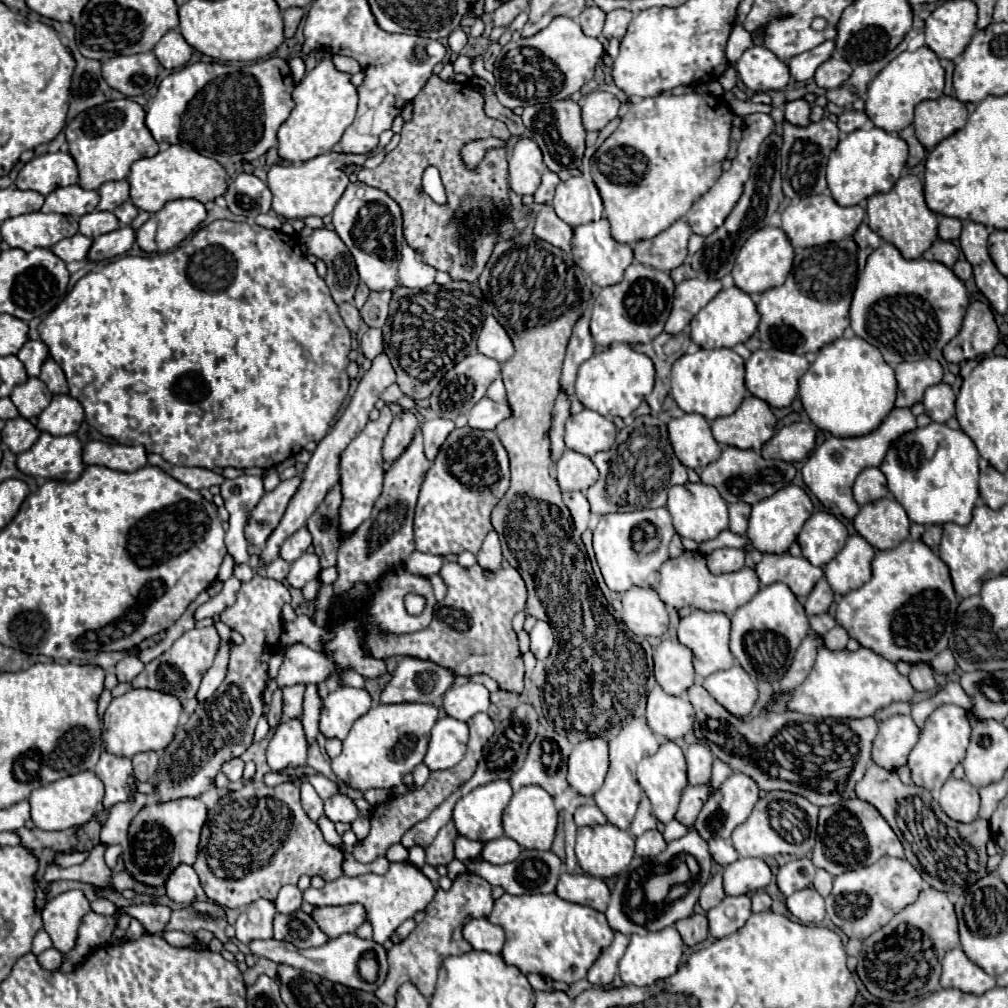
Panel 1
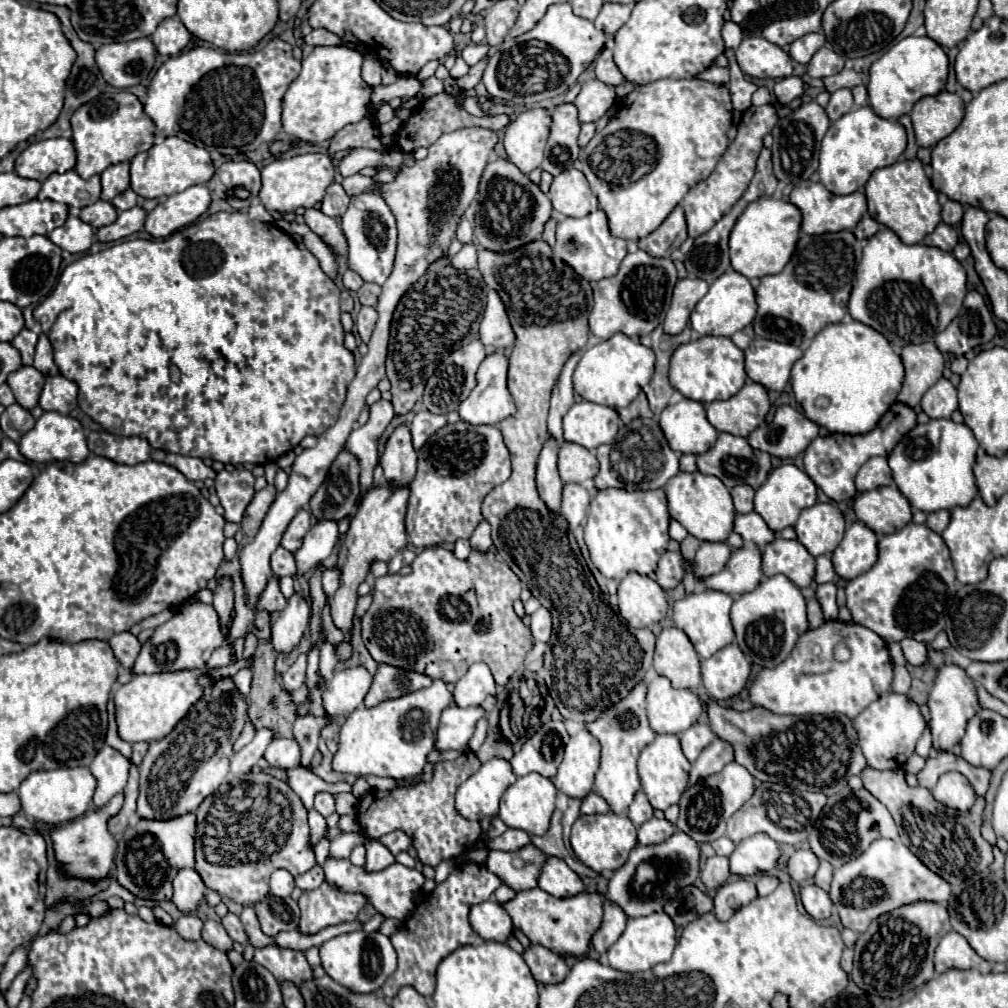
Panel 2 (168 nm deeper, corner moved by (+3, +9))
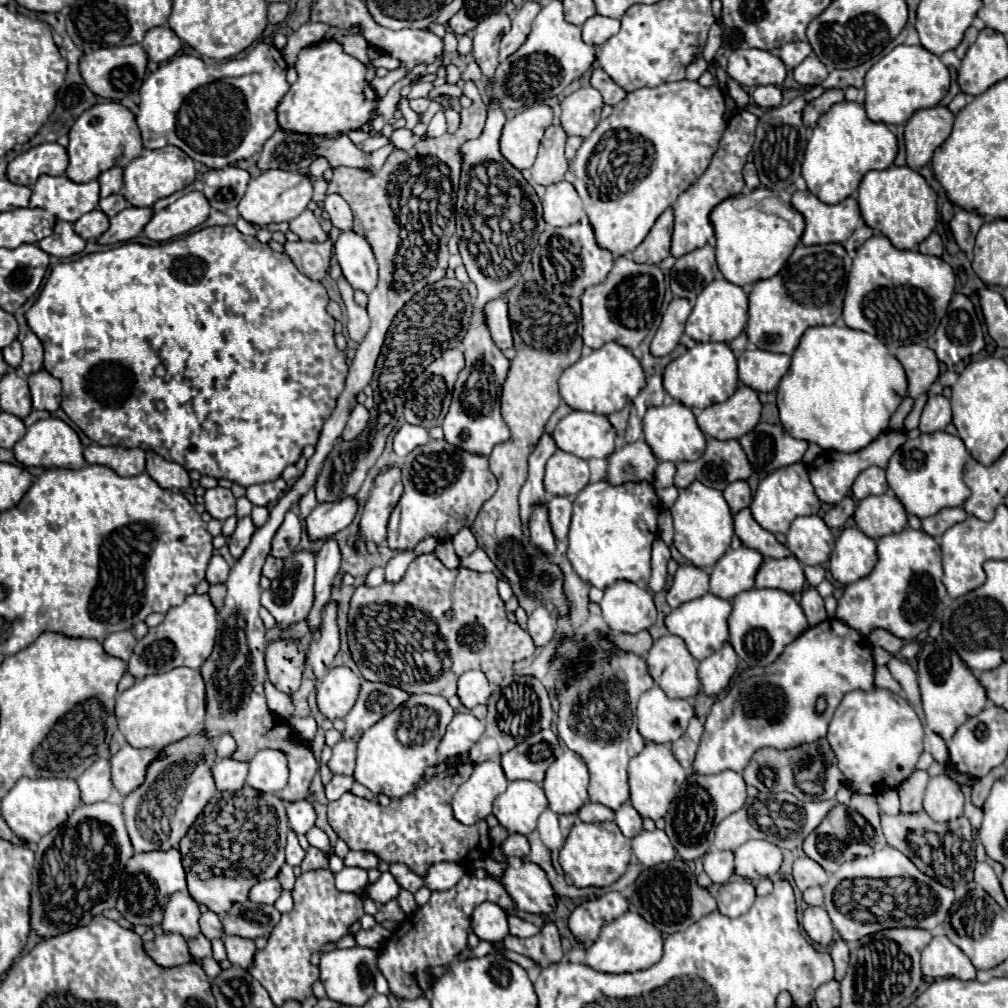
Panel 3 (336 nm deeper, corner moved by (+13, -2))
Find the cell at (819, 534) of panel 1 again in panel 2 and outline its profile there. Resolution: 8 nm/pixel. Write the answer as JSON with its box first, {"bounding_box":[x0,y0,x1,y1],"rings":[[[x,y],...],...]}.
{"bounding_box":[796,503,844,555],"rings":[[[816,503],[800,513],[796,523],[798,541],[810,555],[830,555],[844,535],[844,517],[838,507],[830,503]]]}

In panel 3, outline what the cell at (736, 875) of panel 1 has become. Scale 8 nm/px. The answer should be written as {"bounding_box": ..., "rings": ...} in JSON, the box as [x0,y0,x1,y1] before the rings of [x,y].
{"bounding_box":[734,840,782,880],"rings":[[[748,840],[734,854],[736,874],[748,880],[772,876],[782,866],[782,850],[766,840]]]}

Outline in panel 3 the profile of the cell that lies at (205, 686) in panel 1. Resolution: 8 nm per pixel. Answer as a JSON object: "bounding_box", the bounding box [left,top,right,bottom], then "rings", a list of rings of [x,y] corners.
{"bounding_box":[206,554,230,584],"rings":[[[214,554],[214,556],[212,556],[212,560],[210,560],[210,564],[208,564],[206,580],[208,580],[210,584],[216,584],[216,582],[226,582],[228,572],[230,572],[228,562],[226,562],[220,554]]]}

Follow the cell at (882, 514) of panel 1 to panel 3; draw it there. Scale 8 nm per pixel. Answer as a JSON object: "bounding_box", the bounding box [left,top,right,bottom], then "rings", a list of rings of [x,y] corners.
{"bounding_box":[854,494,908,540],"rings":[[[894,494],[868,496],[860,500],[854,520],[856,526],[874,540],[902,532],[908,526],[906,510]]]}

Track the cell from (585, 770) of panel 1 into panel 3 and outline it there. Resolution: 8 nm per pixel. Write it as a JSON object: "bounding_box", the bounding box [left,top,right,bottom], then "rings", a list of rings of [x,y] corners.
{"bounding_box":[542,750,588,814],"rings":[[[564,750],[546,770],[542,782],[550,810],[556,814],[576,814],[588,800],[588,768],[584,760]]]}

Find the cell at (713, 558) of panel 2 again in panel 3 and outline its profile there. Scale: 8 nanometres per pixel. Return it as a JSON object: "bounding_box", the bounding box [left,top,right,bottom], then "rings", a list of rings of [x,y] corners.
{"bounding_box":[668,566,708,610],"rings":[[[680,566],[674,574],[672,588],[668,590],[668,606],[674,610],[684,602],[700,598],[708,592],[708,572],[694,566]]]}

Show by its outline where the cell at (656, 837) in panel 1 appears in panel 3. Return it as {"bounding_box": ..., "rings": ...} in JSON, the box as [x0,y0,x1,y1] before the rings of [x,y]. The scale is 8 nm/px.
{"bounding_box":[632,830,676,866],"rings":[[[642,830],[632,838],[632,852],[644,866],[670,862],[676,856],[676,850],[664,830]]]}

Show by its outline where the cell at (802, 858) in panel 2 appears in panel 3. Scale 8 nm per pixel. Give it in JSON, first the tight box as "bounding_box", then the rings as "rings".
{"bounding_box":[794,858,828,890],"rings":[[[798,858],[794,862],[794,880],[796,880],[796,886],[800,890],[806,890],[806,888],[812,888],[812,886],[824,886],[828,882],[828,872],[818,864],[814,862],[812,858]]]}

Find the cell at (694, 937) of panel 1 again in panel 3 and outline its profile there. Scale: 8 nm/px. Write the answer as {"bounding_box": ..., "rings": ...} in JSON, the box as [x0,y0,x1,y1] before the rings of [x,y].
{"bounding_box":[630,858,716,934],"rings":[[[680,858],[658,864],[654,868],[642,868],[640,876],[630,886],[630,900],[636,906],[638,914],[646,922],[652,922],[664,934],[680,932],[682,928],[688,928],[694,920],[700,920],[716,910],[714,896],[706,888],[696,884],[696,874]]]}

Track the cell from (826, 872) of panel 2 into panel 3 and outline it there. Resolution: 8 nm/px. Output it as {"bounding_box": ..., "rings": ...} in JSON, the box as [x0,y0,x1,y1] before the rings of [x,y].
{"bounding_box":[804,888,824,906],"rings":[[[808,888],[808,890],[804,890],[804,902],[808,906],[822,906],[824,904],[822,890],[820,888]]]}

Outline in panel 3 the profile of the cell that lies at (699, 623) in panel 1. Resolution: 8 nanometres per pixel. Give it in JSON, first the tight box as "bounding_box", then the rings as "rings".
{"bounding_box":[666,592,732,660],"rings":[[[708,592],[706,596],[690,600],[690,602],[678,606],[676,610],[672,610],[666,616],[666,628],[686,642],[690,654],[696,660],[704,660],[706,656],[716,652],[728,640],[728,616],[730,616],[730,612],[732,612],[730,600],[718,598],[718,596]]]}

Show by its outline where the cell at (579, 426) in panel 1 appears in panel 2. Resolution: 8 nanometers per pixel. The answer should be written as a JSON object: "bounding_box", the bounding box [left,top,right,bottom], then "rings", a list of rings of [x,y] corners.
{"bounding_box":[564,401,620,449],"rings":[[[590,401],[576,403],[564,415],[564,439],[586,449],[596,449],[602,443],[612,443],[620,427],[618,413]]]}

